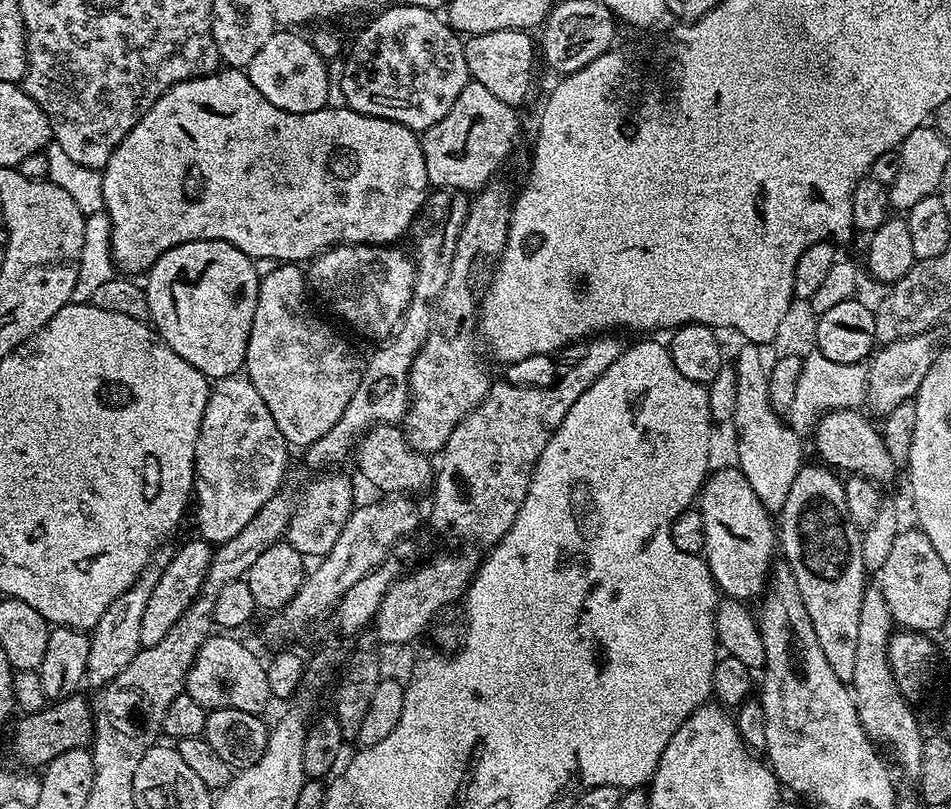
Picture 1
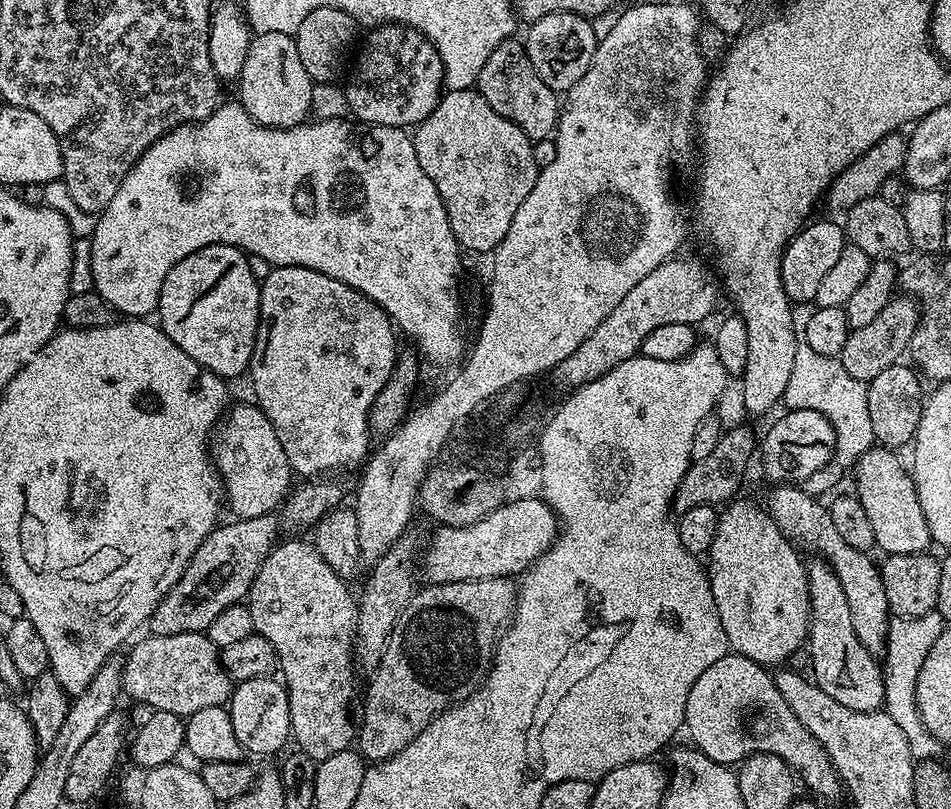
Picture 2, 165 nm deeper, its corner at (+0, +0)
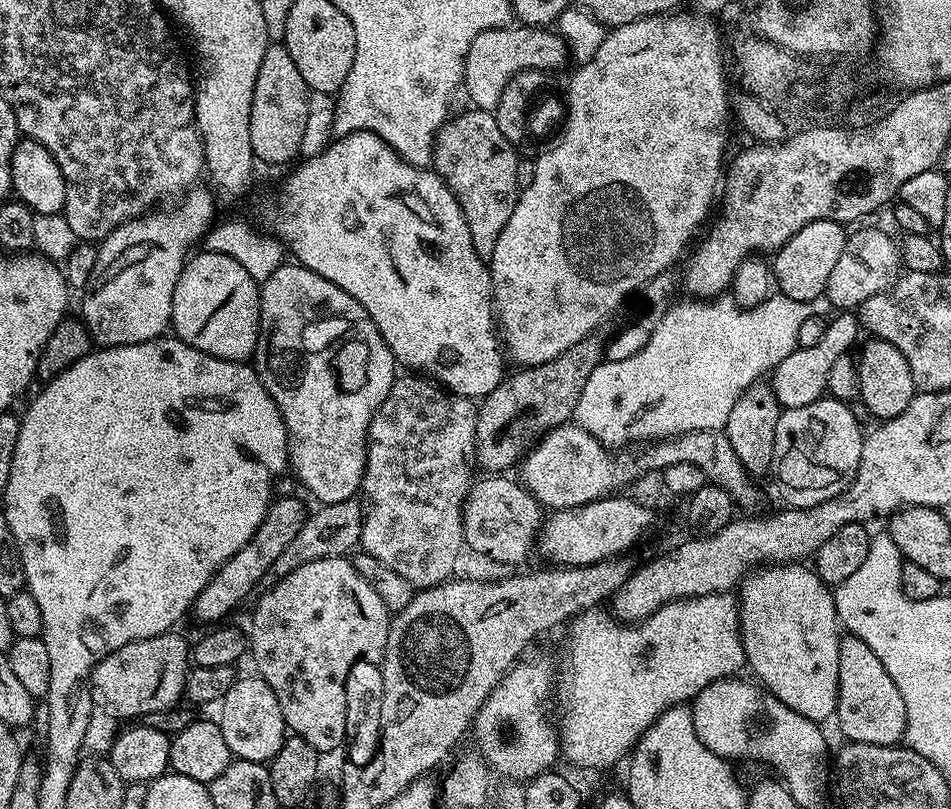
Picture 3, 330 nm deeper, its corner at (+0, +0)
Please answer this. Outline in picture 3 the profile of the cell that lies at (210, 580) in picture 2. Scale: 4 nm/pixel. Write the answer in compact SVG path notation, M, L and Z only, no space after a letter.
M293 494L273 499L264 521L250 538L250 542L246 542L246 546L242 546L242 550L238 550L238 554L229 558L214 574L214 578L206 582L202 594L198 594L196 599L194 616L200 620L223 621L220 620L223 616L230 615L252 591L255 593L261 587L265 574L270 570L270 566L274 566L278 554L282 554L282 549L293 540L294 534L302 530L306 507L304 508L303 502L298 497L299 495Z

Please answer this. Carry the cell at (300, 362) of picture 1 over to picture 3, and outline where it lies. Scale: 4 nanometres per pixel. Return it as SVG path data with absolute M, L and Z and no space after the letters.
M283 262L259 285L259 290L260 333L254 367L260 387L274 398L284 419L291 471L296 471L295 479L304 483L305 490L317 496L320 504L351 500L361 491L367 462L368 427L398 377L394 354L362 302L350 298L346 290L306 266Z

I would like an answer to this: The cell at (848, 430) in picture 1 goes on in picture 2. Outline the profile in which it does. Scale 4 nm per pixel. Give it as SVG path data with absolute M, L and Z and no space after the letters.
M873 446L857 458L854 467L856 474L856 488L854 495L862 502L866 515L870 517L870 526L874 526L875 547L881 548L881 553L893 556L894 554L918 554L928 552L933 543L930 526L926 526L926 514L922 514L922 502L918 502L918 490L912 473L899 460L897 453L891 448Z

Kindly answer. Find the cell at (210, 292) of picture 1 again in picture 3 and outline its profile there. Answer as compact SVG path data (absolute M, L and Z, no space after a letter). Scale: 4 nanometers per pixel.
M198 251L176 279L172 299L171 331L176 339L214 358L248 362L255 357L260 333L258 283L226 254Z

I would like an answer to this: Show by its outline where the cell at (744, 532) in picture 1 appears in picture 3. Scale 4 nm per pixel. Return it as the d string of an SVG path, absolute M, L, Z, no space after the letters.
M793 562L791 564L769 564L761 566L748 573L738 588L738 603L740 606L740 637L744 647L744 658L747 667L752 667L752 672L757 676L755 679L778 699L785 703L790 709L798 714L811 718L819 718L821 721L831 721L836 714L836 703L838 702L838 650L842 639L842 624L838 619L838 600L832 597L833 589L825 584L820 575L817 574L807 563Z

